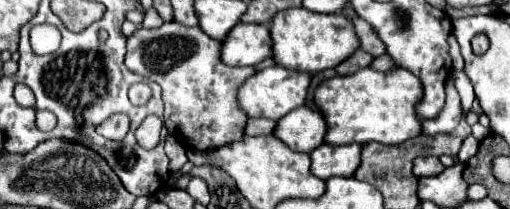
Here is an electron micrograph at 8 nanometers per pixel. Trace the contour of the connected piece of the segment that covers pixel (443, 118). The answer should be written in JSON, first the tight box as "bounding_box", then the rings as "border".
{"bounding_box":[423,80,463,136],"border":[[[447,80],[447,110],[443,110],[439,114],[439,118],[433,120],[425,120],[423,122],[423,136],[431,136],[431,134],[451,134],[453,128],[459,124],[463,112],[459,108],[459,94],[453,86],[451,80]]]}

